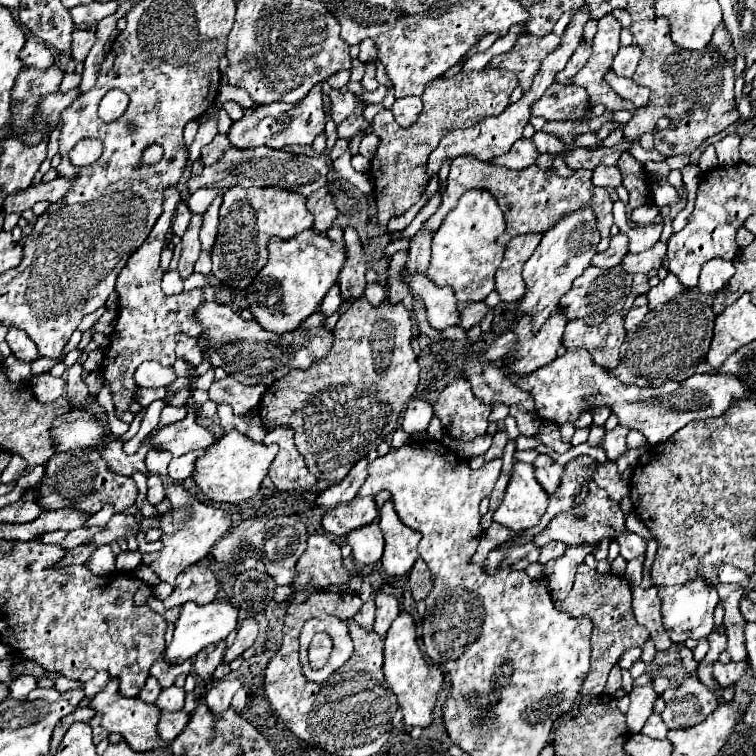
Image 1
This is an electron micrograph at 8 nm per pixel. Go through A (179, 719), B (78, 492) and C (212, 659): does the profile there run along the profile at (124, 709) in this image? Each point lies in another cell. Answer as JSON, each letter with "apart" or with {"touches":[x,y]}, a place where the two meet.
{"A":{"touches":[156,730]},"B":"apart","C":"apart"}

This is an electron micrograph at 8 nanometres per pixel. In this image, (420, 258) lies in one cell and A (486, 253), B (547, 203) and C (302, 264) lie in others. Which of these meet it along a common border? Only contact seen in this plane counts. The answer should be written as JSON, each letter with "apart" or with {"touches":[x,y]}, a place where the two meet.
{"A":{"touches":[430,253]},"B":{"touches":[426,230]},"C":"apart"}

